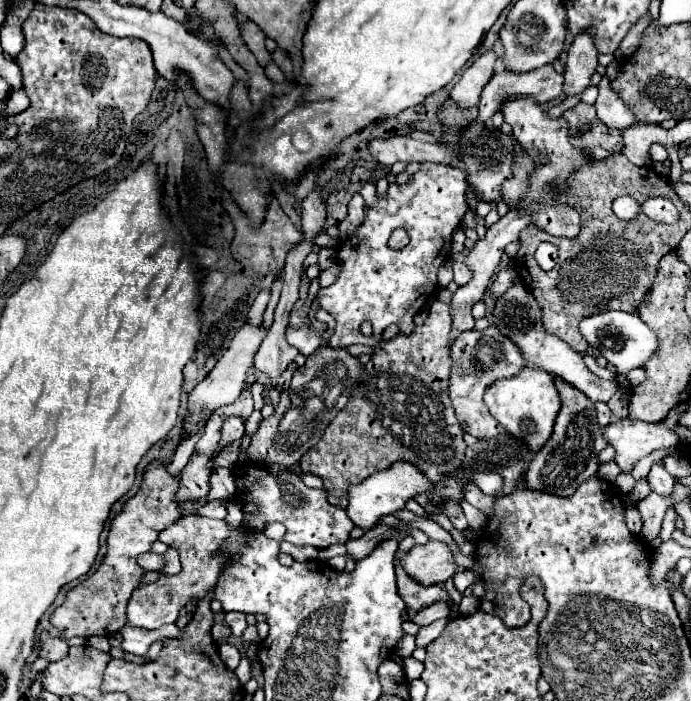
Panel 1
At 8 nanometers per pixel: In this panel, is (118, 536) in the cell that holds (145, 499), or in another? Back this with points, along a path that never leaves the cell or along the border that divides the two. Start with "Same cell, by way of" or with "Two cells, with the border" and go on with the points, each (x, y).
Same cell, by way of (130, 517)

